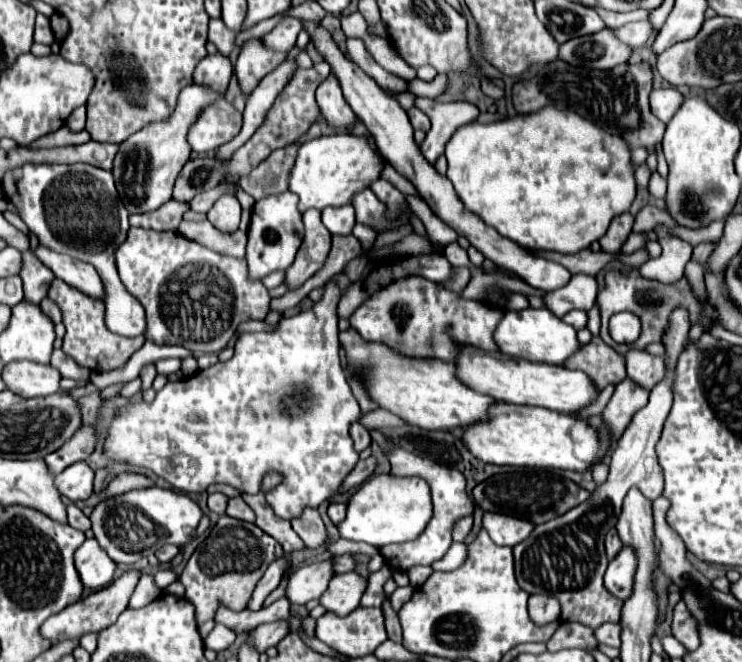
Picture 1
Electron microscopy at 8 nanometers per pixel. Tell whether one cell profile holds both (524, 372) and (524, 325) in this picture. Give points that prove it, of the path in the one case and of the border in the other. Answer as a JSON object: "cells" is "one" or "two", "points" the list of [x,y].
{"cells":"two","points":[[500,352],[505,353],[506,355],[509,355],[513,358],[525,359],[525,362],[540,362],[549,363],[552,365],[565,366]]}

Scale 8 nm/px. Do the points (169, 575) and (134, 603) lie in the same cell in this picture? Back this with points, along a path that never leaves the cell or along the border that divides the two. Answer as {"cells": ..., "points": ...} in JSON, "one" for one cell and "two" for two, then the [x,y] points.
{"cells":"two","points":[[152,572],[154,583],[164,591]]}

